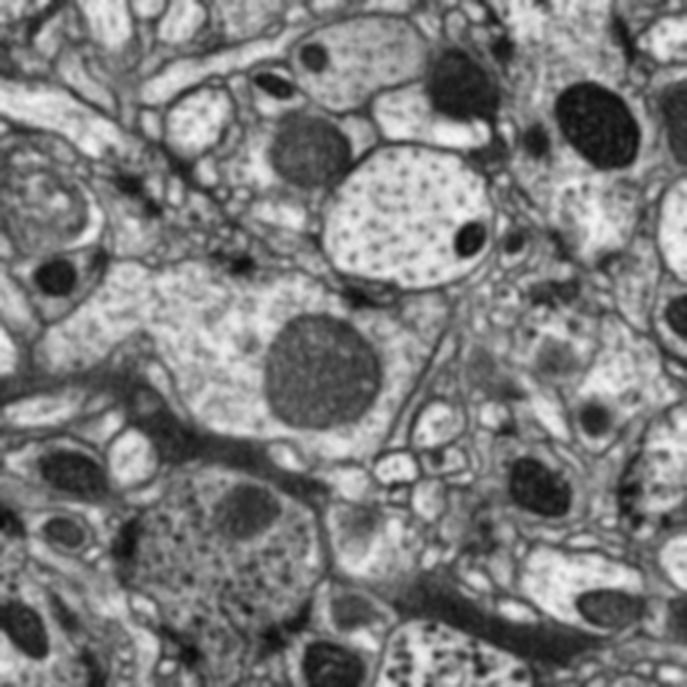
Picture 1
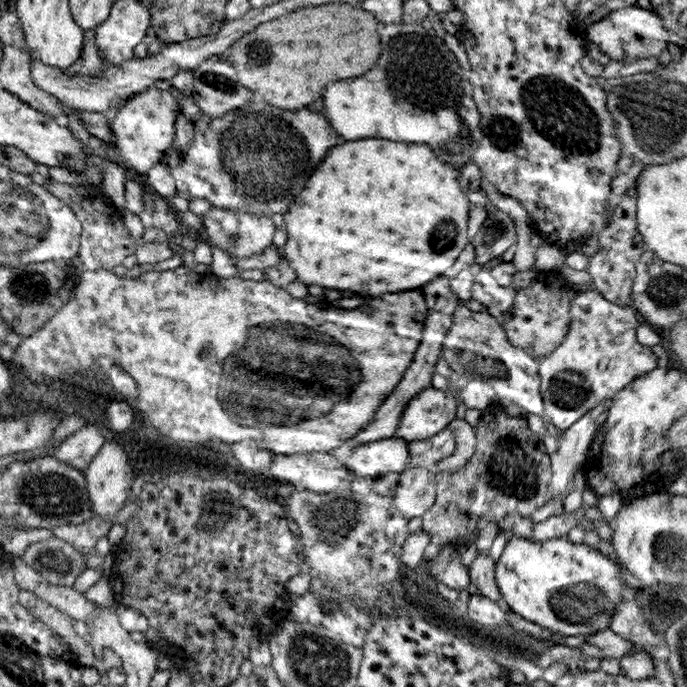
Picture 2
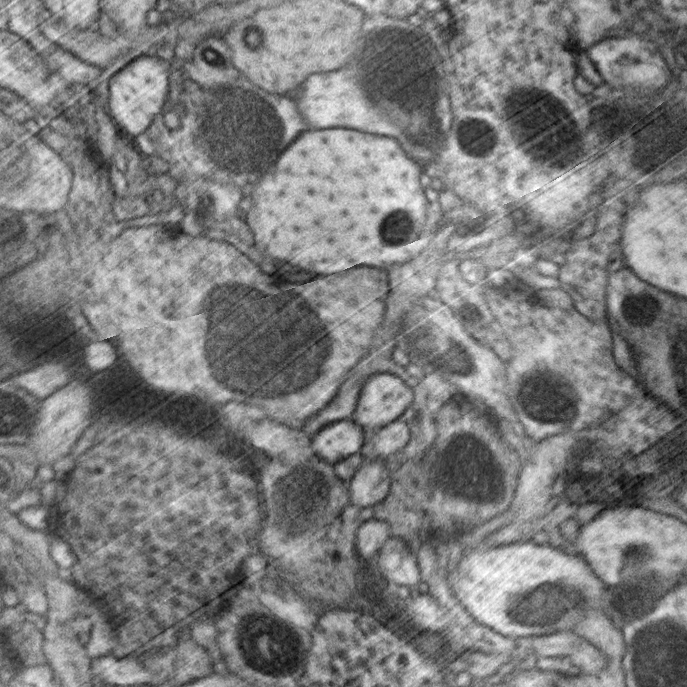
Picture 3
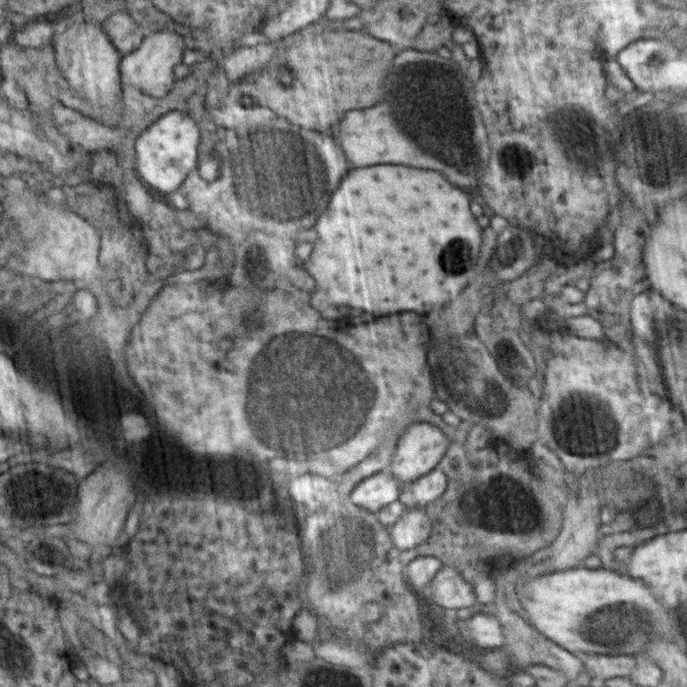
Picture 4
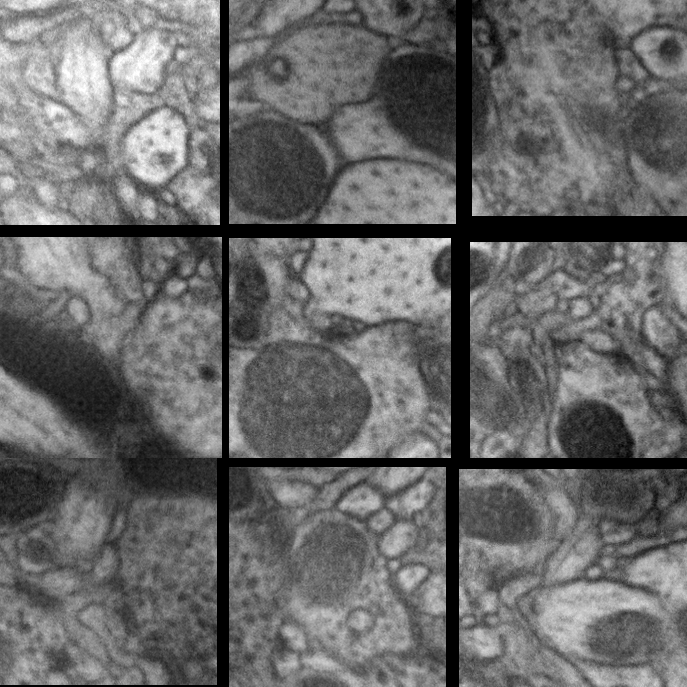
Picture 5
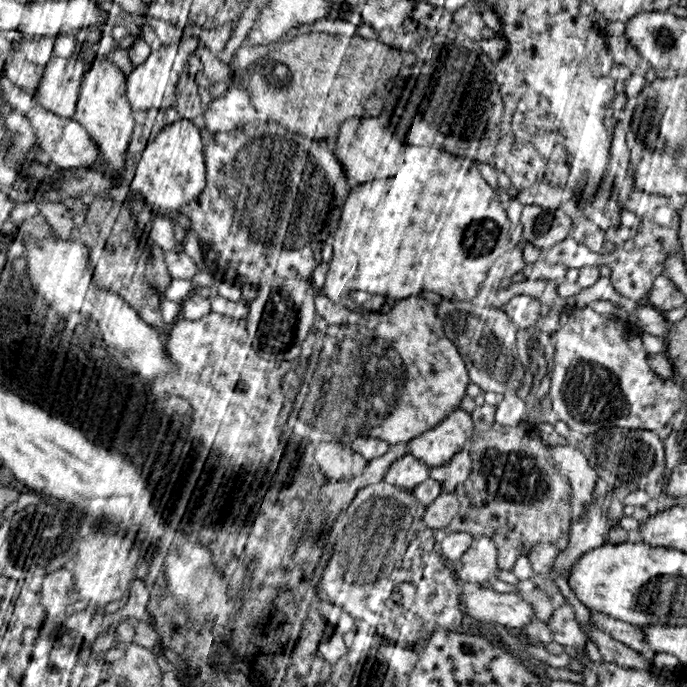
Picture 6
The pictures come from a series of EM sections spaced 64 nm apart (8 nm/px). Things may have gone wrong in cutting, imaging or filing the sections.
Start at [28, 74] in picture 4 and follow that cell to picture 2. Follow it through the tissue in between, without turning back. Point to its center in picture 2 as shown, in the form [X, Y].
[13, 74]

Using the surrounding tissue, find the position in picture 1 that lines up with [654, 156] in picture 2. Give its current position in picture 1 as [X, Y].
[685, 169]

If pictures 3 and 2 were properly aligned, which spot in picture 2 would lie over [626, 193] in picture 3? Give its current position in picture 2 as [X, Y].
[635, 179]

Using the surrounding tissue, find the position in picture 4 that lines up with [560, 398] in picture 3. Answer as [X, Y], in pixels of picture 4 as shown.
[598, 430]

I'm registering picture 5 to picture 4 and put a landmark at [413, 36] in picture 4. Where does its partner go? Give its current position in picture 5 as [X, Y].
[410, 30]

